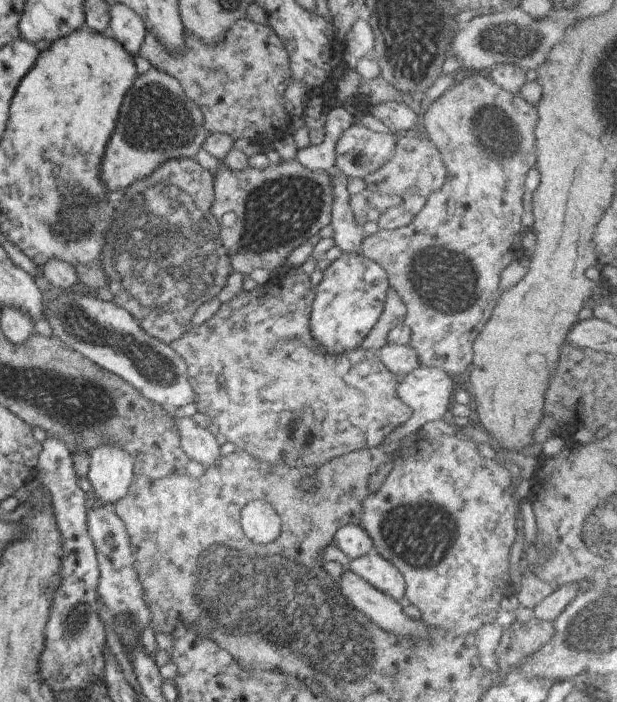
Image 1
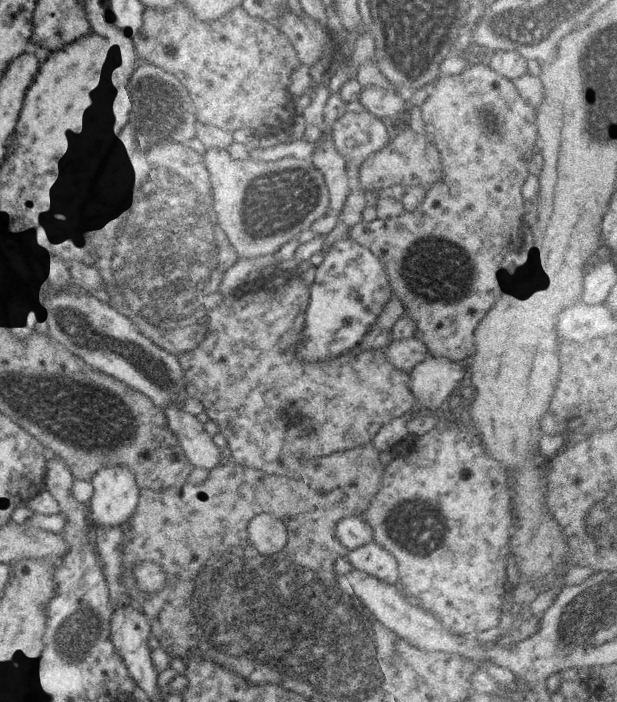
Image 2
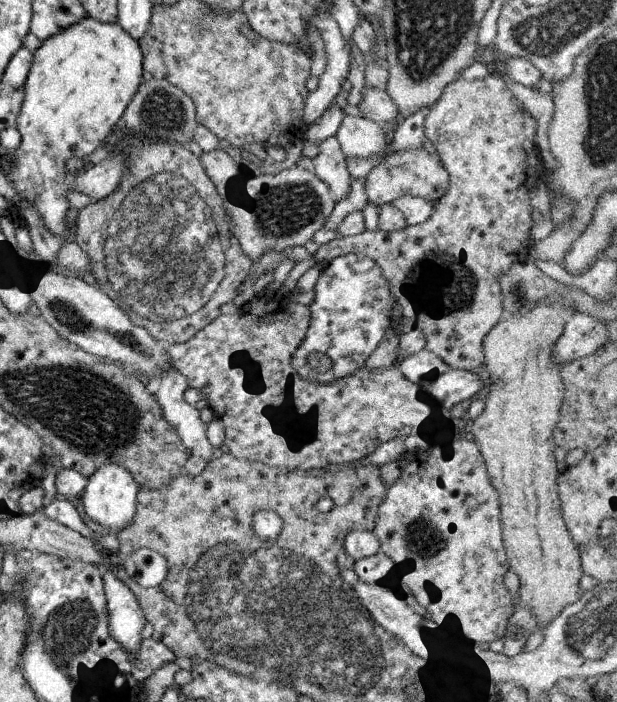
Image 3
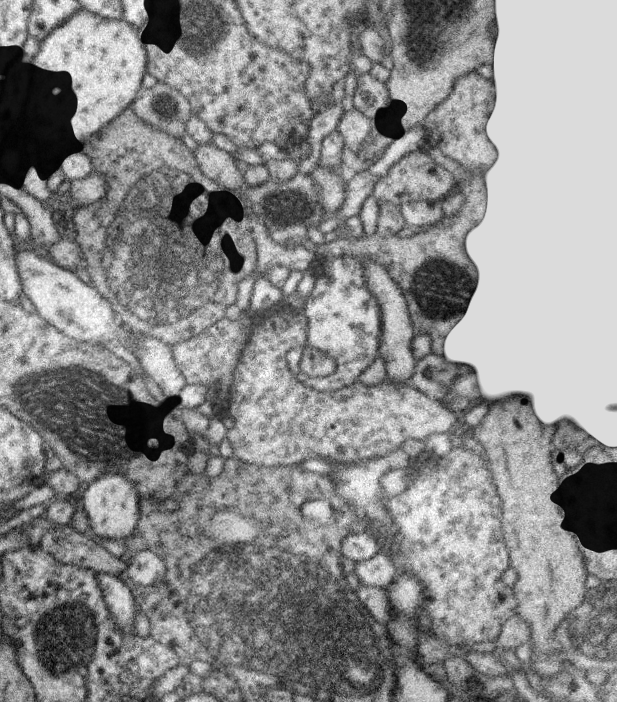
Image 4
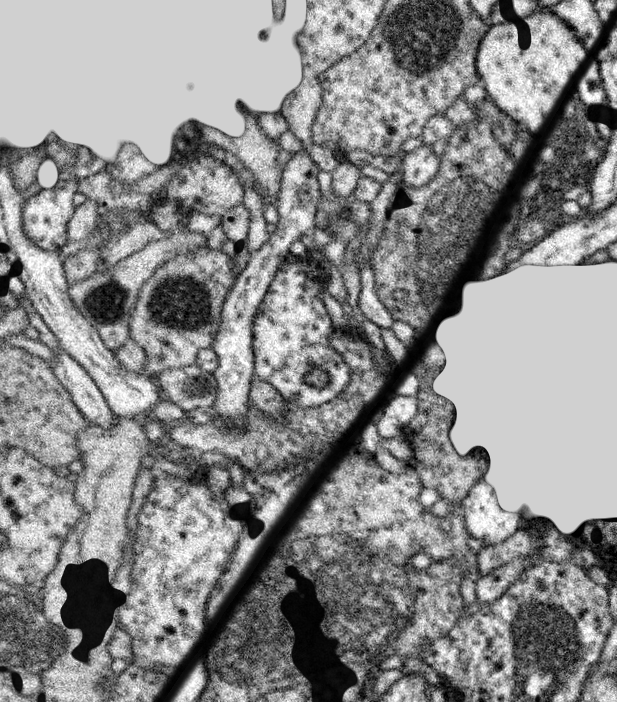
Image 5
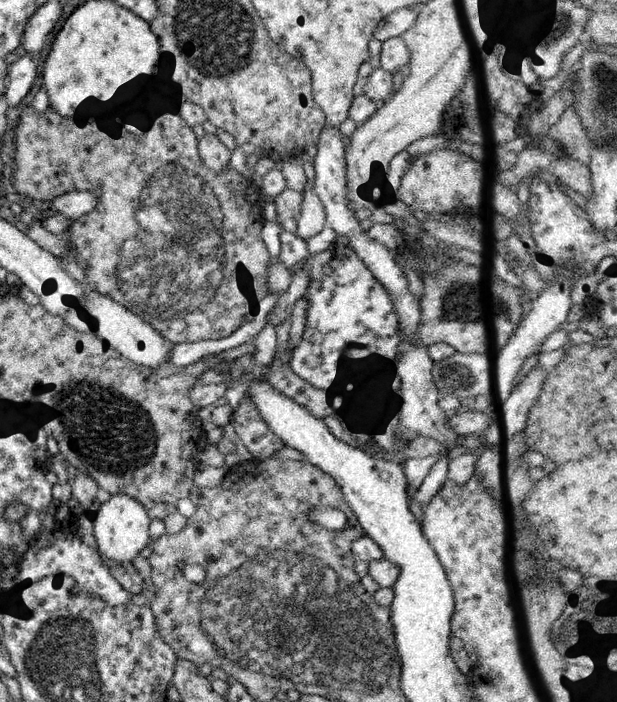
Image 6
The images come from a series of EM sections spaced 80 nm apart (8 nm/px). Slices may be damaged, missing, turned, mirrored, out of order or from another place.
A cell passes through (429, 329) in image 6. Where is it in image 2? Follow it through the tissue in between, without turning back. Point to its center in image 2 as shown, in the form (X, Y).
(442, 261)

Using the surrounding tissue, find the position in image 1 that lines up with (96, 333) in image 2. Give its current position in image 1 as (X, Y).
(92, 323)

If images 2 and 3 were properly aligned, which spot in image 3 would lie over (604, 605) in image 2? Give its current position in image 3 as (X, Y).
(608, 615)

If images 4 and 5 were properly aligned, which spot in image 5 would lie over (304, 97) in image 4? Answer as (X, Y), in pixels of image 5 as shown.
(319, 102)

